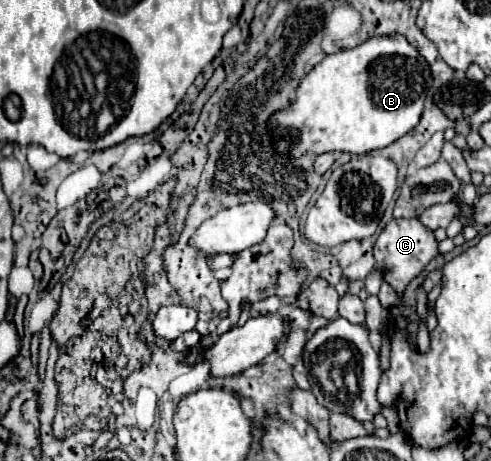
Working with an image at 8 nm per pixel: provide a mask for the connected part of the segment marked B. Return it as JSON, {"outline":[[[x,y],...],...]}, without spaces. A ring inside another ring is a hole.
{"outline":[[[402,35],[370,37],[362,45],[356,45],[352,49],[342,49],[334,55],[326,55],[302,79],[294,103],[290,103],[290,107],[282,111],[276,111],[274,119],[270,119],[270,133],[274,135],[274,151],[282,155],[300,157],[304,153],[318,155],[326,151],[364,155],[374,149],[382,149],[418,125],[422,117],[424,97],[430,85],[432,85],[432,73],[426,59],[422,59],[422,55]]]}

